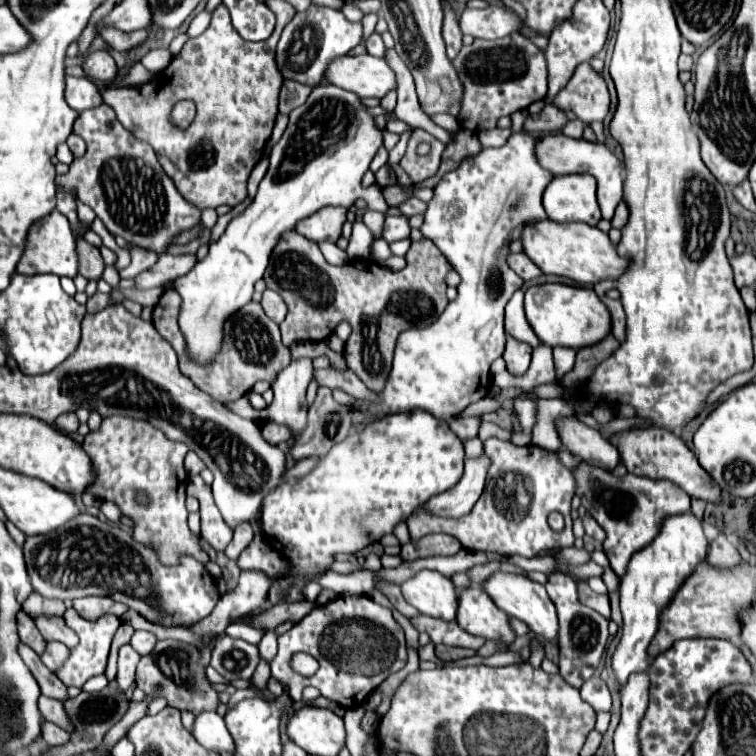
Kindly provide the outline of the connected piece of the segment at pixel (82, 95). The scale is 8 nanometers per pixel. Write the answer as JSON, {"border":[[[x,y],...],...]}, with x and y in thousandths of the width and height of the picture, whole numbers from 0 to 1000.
{"border":[[[86,101],[86,132],[102,148],[126,143],[136,135],[128,114],[120,106],[97,103],[97,101]]]}

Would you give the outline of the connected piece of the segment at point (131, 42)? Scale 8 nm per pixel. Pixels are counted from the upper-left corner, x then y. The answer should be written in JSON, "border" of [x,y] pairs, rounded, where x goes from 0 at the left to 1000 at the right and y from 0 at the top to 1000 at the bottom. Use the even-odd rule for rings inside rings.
{"border":[[[142,34],[139,40],[131,40],[131,48],[152,66],[171,66],[194,50],[194,40],[160,42],[160,40],[152,40],[149,34]]]}

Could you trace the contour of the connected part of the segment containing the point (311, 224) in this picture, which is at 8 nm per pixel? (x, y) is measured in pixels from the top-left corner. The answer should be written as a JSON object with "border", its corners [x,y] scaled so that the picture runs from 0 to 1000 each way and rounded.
{"border":[[[427,275],[406,288],[398,288],[390,304],[411,320],[430,320],[430,317],[446,320],[456,288],[459,275]]]}

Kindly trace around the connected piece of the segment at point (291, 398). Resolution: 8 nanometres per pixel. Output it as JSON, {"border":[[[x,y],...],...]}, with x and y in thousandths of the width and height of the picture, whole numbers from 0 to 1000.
{"border":[[[398,474],[398,476],[388,476],[380,487],[374,487],[361,508],[361,519],[364,519],[364,526],[356,537],[351,537],[347,542],[336,541],[329,533],[328,528],[321,524],[311,532],[300,534],[300,538],[311,546],[316,546],[321,553],[332,556],[352,556],[353,558],[364,558],[364,561],[374,561],[385,569],[385,577],[396,577],[403,563],[406,563],[406,529],[403,529],[403,521],[406,521],[406,511],[414,500],[414,479],[411,474]]]}

